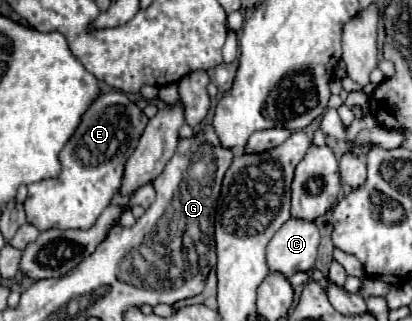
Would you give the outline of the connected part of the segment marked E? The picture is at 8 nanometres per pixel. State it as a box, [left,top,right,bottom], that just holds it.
[24,90,148,232]

